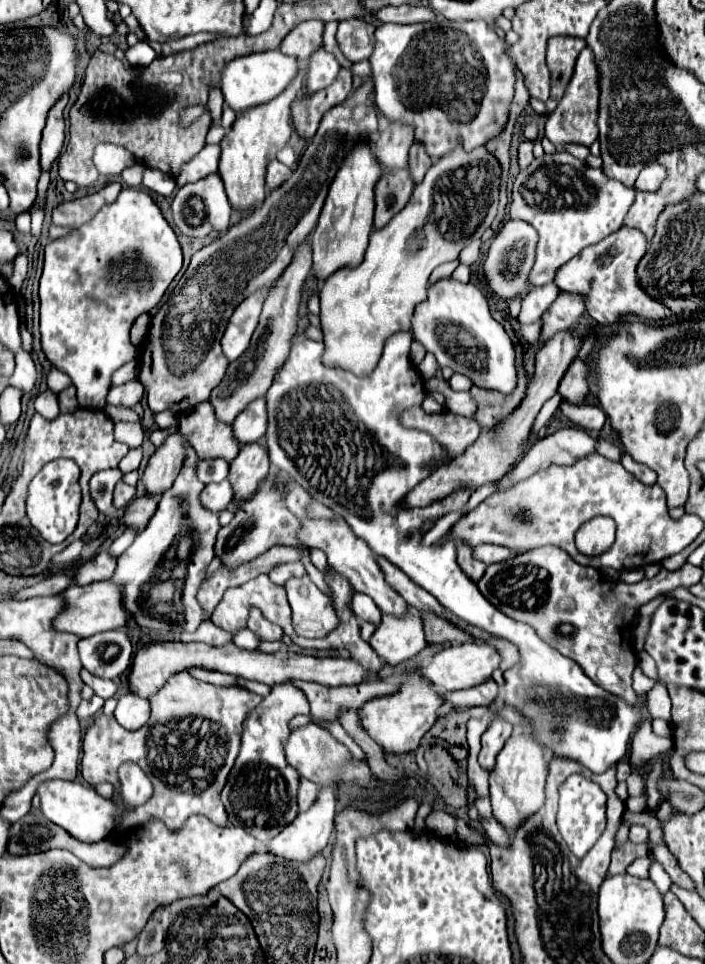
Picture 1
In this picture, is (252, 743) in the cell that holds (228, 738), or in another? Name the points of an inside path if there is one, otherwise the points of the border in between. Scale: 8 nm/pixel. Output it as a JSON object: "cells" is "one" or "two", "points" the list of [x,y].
{"cells":"two","points":[[230,820],[220,795],[225,787],[229,772],[240,752],[243,723],[247,716],[261,703],[262,698]]}

